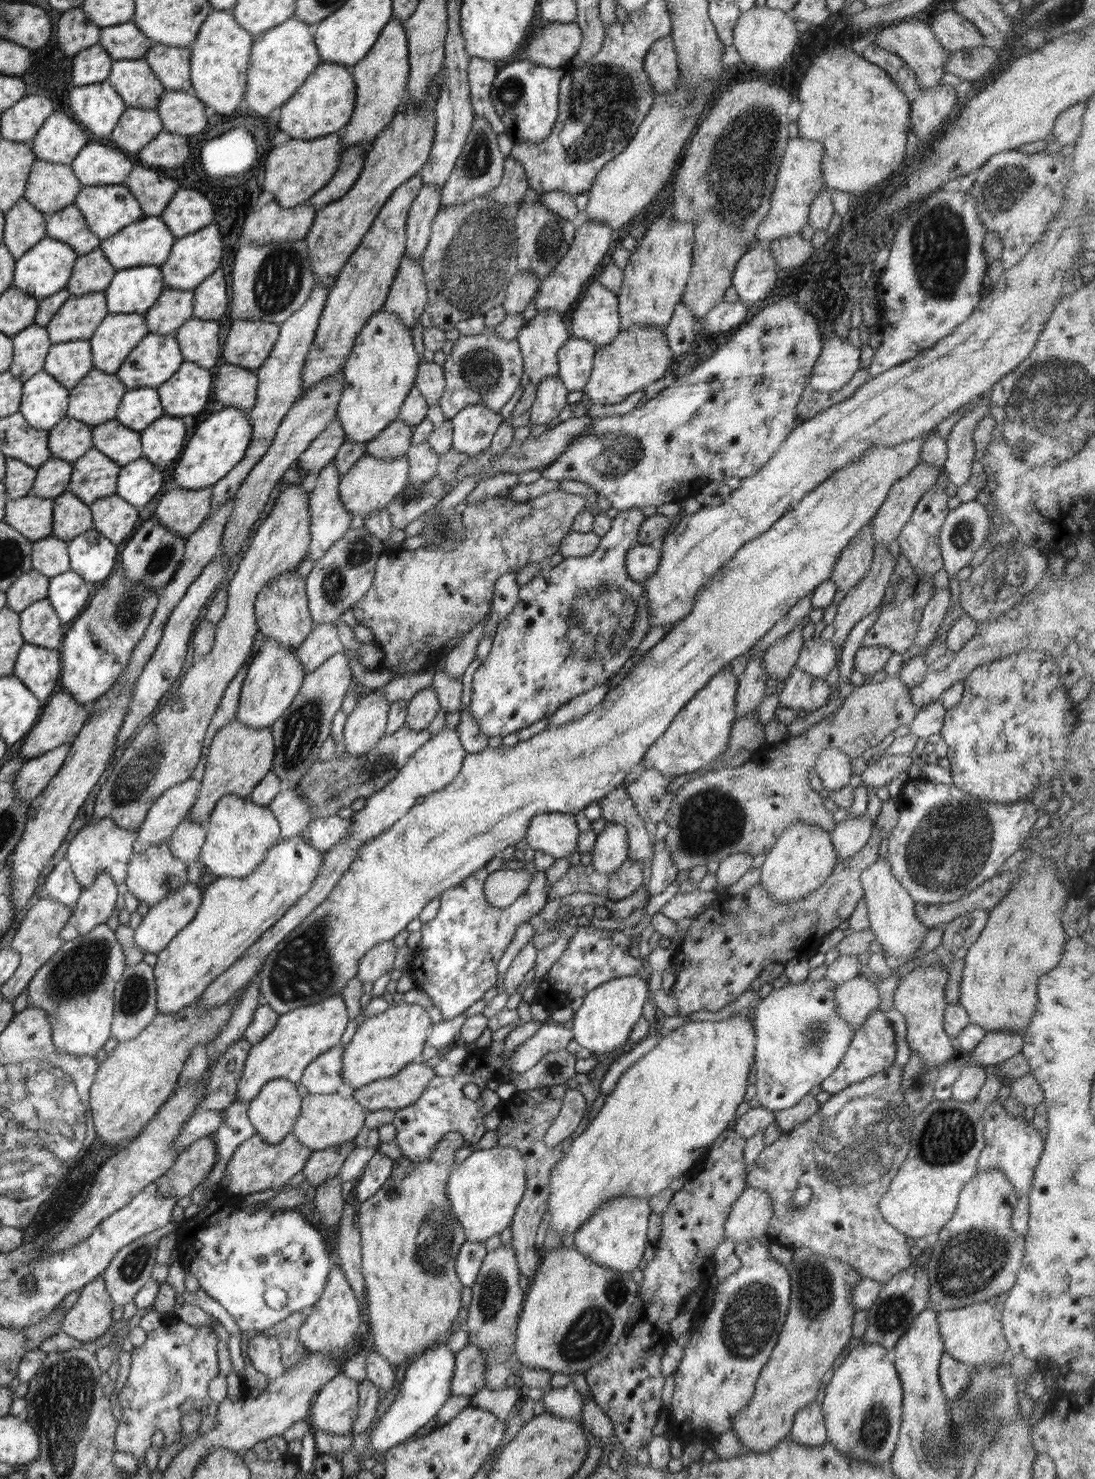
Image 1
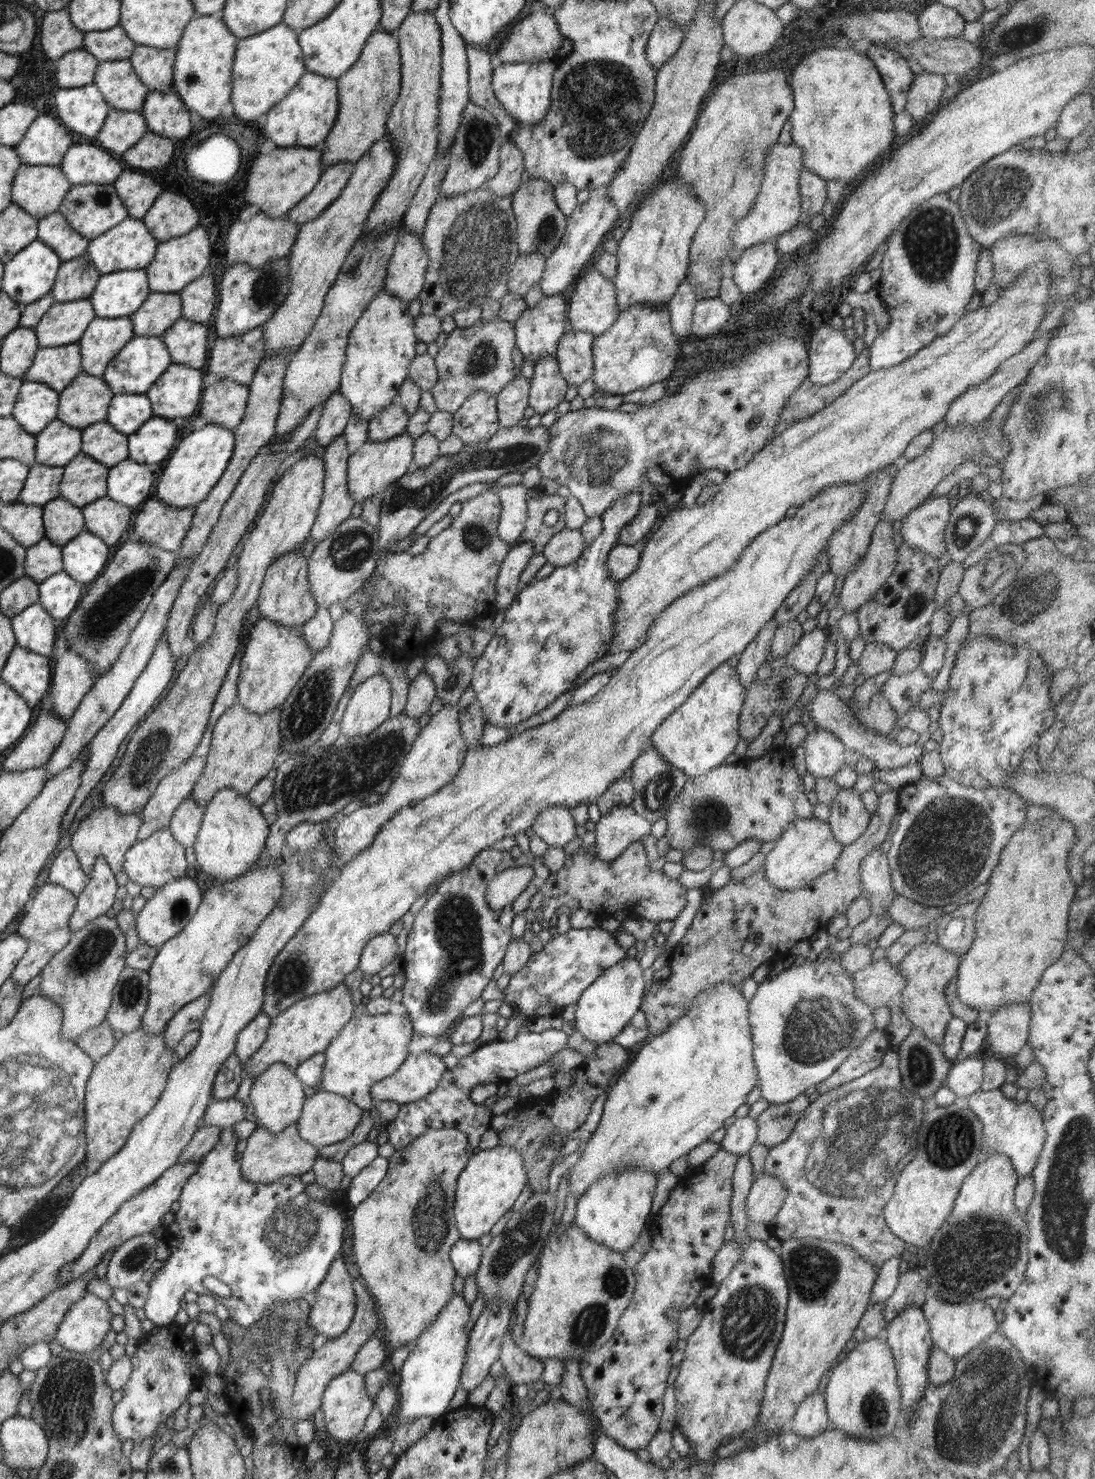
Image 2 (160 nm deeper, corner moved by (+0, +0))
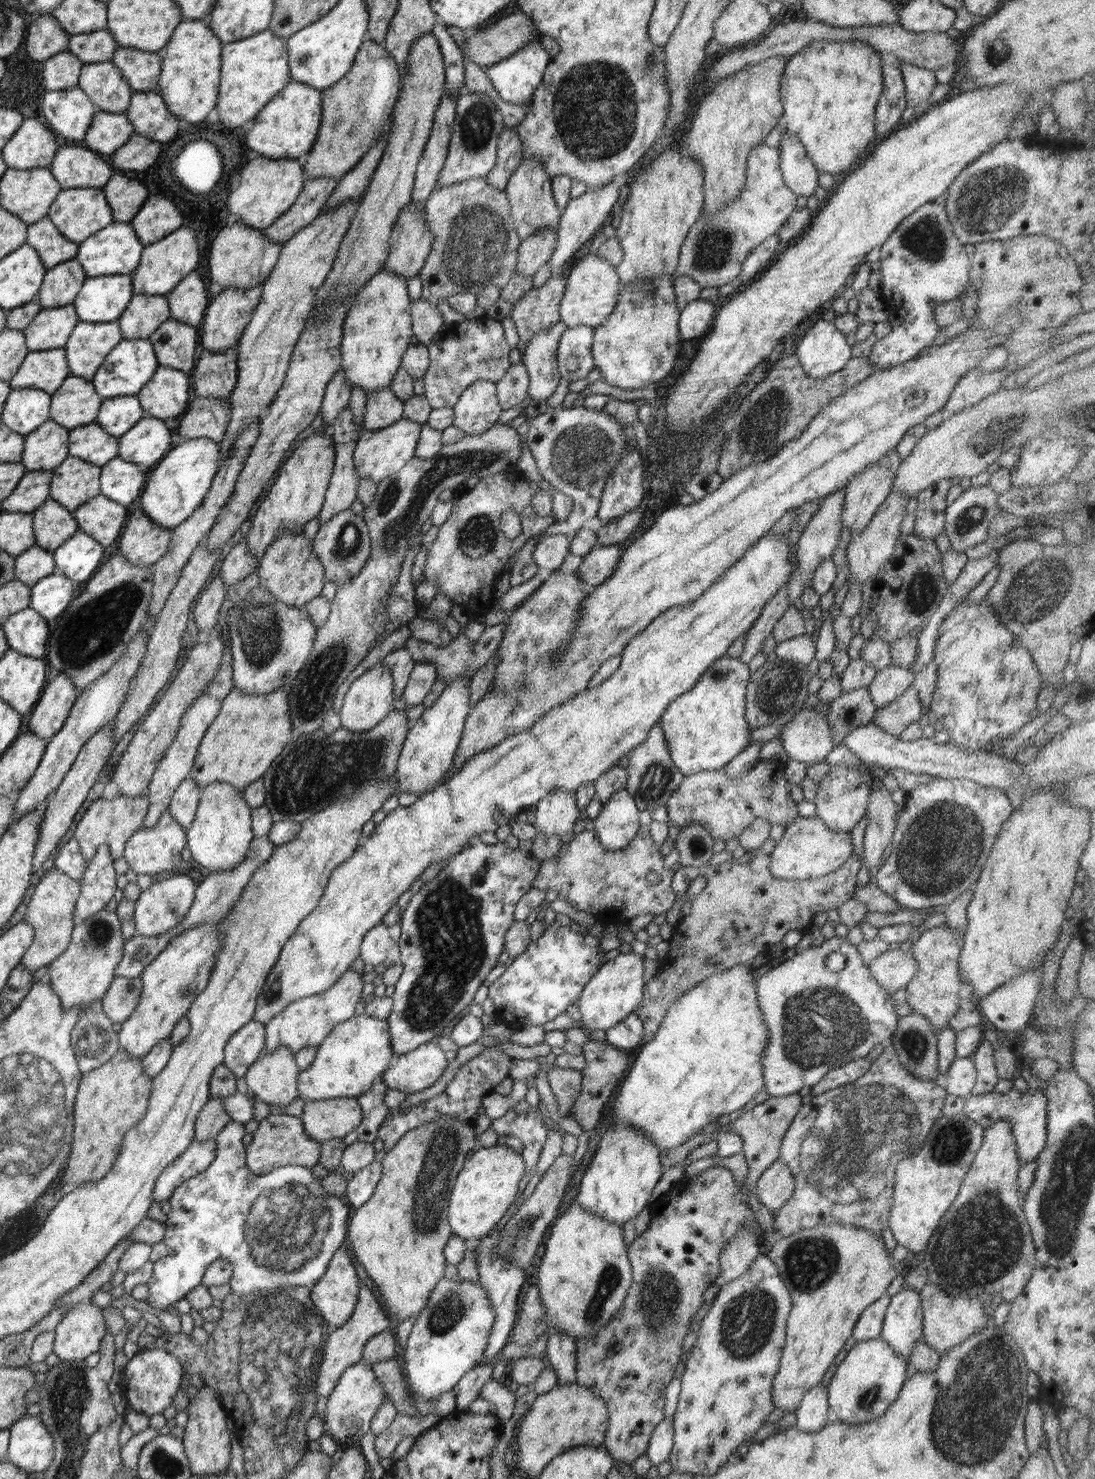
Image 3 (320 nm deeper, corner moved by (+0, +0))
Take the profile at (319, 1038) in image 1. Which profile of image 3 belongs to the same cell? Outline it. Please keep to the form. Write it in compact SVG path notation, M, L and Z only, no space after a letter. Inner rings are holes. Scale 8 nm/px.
M350 968L328 990L290 1003L265 1024L265 1052L271 1053L275 1048L286 1047L295 1055L304 1047L317 1048L338 1023L354 1016L356 1004L362 1000L360 994L363 986L362 974Z

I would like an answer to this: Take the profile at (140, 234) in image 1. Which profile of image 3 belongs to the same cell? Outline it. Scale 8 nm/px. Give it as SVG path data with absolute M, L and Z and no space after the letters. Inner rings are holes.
M114 221L79 243L75 258L82 265L86 277L131 275L138 266L144 247L131 223Z

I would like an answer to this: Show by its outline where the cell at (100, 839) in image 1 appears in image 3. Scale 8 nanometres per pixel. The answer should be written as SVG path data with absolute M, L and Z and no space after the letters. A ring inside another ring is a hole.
M116 795L112 800L104 797L96 799L84 813L82 819L78 822L77 828L73 835L79 842L81 853L86 862L95 855L97 848L101 844L109 846L113 859L123 856L126 841L143 826L144 817L147 815L149 800L147 797L130 798L126 795Z

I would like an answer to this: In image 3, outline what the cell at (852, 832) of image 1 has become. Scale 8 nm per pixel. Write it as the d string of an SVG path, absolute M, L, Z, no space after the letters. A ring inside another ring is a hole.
M836 764L819 782L816 798L817 816L833 831L851 832L852 828L864 818L869 799L870 781L863 770L852 770L848 766Z

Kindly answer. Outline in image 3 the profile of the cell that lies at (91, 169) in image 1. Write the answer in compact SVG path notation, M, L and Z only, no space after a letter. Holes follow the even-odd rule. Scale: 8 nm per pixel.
M60 147L48 168L62 189L101 188L115 172L105 156L77 147Z

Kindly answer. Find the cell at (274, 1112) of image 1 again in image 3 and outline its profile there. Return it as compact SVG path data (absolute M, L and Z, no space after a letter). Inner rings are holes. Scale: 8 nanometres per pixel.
M278 1047L271 1053L262 1052L244 1077L249 1092L272 1106L272 1113L282 1114L280 1108L300 1096L299 1071L293 1052L289 1048Z

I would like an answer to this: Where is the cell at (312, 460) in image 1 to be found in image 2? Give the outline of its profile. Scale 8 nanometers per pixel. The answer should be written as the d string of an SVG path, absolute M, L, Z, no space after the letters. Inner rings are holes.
M339 390L334 391L325 400L322 409L322 418L318 422L318 428L314 434L314 439L318 442L318 447L325 450L338 435L342 435L344 428L353 412L351 404L341 395Z

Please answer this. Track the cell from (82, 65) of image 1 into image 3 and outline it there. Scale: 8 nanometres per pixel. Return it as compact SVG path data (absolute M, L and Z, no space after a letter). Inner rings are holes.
M62 51L43 61L43 81L46 91L59 91L76 87L82 62L70 51Z

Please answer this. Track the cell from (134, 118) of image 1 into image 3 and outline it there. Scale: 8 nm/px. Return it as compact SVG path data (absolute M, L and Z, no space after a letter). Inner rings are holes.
M97 110L87 130L84 144L89 150L105 157L122 148L136 132L125 113L100 110Z

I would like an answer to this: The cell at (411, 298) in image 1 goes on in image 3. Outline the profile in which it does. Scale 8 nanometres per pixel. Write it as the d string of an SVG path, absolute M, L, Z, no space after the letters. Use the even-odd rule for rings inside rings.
M410 202L398 214L390 235L390 248L384 268L392 274L411 280L418 276L430 254L433 234L426 226L424 208Z

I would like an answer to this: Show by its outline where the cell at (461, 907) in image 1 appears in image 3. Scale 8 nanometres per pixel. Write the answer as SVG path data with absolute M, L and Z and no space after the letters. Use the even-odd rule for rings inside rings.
M482 841L462 849L446 860L438 875L423 882L418 894L403 912L401 934L396 940L400 949L403 973L394 985L393 1007L389 1018L389 1035L393 1052L406 1054L421 1044L436 1041L442 1031L474 1000L477 988L484 982L505 948L504 939L514 921L516 903L532 887L540 861L531 852L512 849L505 842L485 844Z

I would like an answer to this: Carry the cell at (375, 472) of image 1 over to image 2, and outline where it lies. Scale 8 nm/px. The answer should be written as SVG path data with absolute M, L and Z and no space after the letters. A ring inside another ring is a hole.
M402 431L387 441L366 441L354 454L349 456L347 464L347 487L354 502L362 502L373 494L382 494L386 488L394 484L414 467L414 439Z

